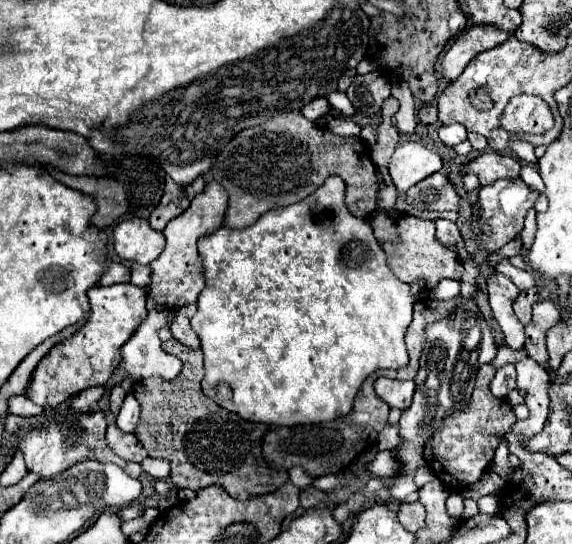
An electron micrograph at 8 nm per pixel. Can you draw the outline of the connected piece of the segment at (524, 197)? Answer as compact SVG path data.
M502 179L502 181L496 181L492 185L486 185L486 187L480 187L478 191L478 201L480 201L480 207L482 207L482 215L488 217L490 221L490 227L492 227L492 235L484 235L480 233L480 229L474 225L474 235L482 239L486 251L496 251L500 249L502 245L506 245L508 241L512 241L524 227L524 217L528 213L530 207L534 207L532 203L532 197L536 201L538 197L538 191L532 193L532 189L524 183L524 181L510 181L510 179Z

